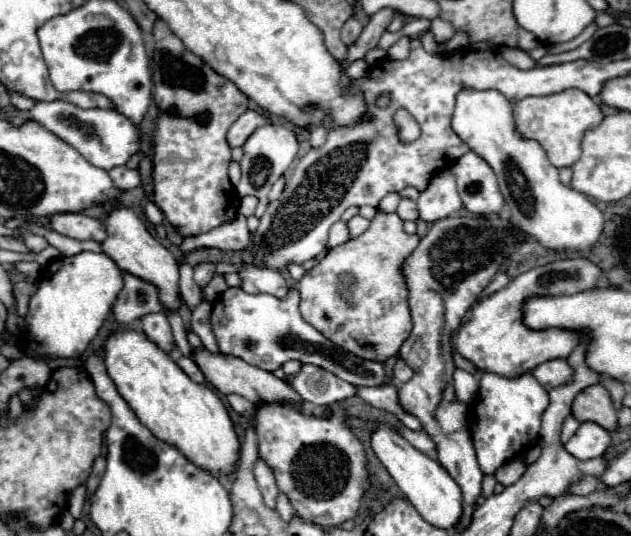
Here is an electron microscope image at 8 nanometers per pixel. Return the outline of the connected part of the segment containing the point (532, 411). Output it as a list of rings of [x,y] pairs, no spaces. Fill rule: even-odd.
[[[527,372],[519,378],[481,374],[479,398],[471,414],[471,436],[483,474],[495,474],[499,466],[533,448],[539,440],[541,416],[549,406],[547,390]]]

